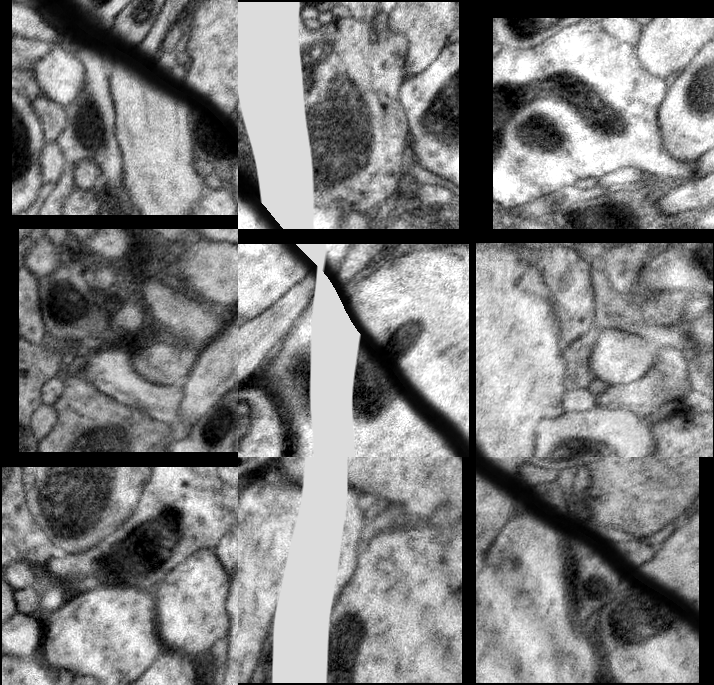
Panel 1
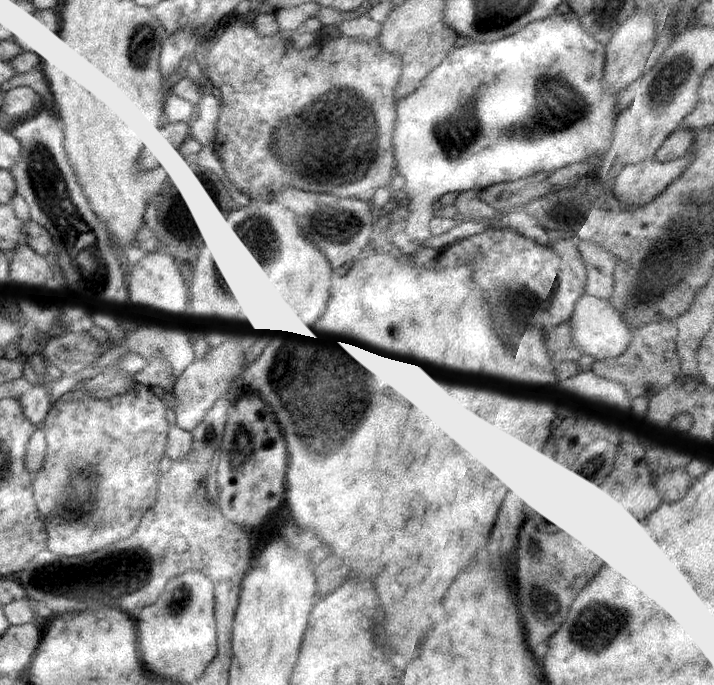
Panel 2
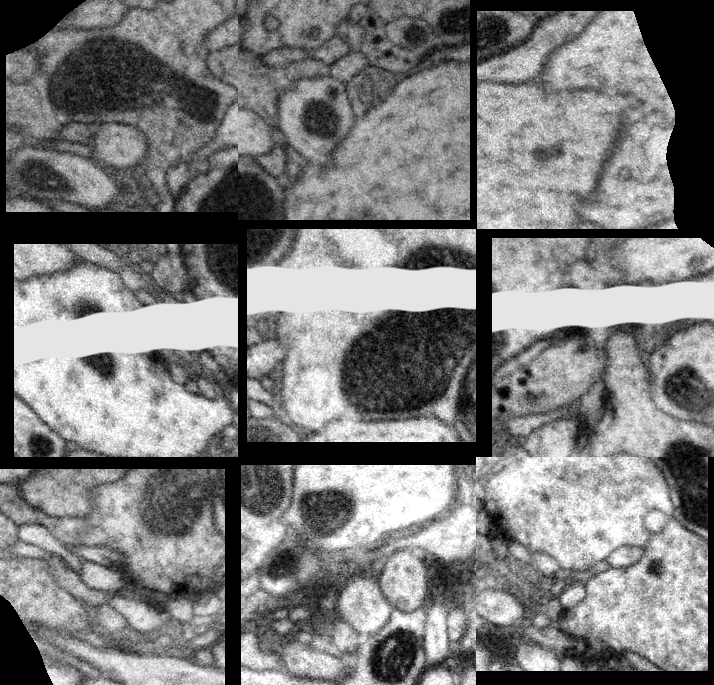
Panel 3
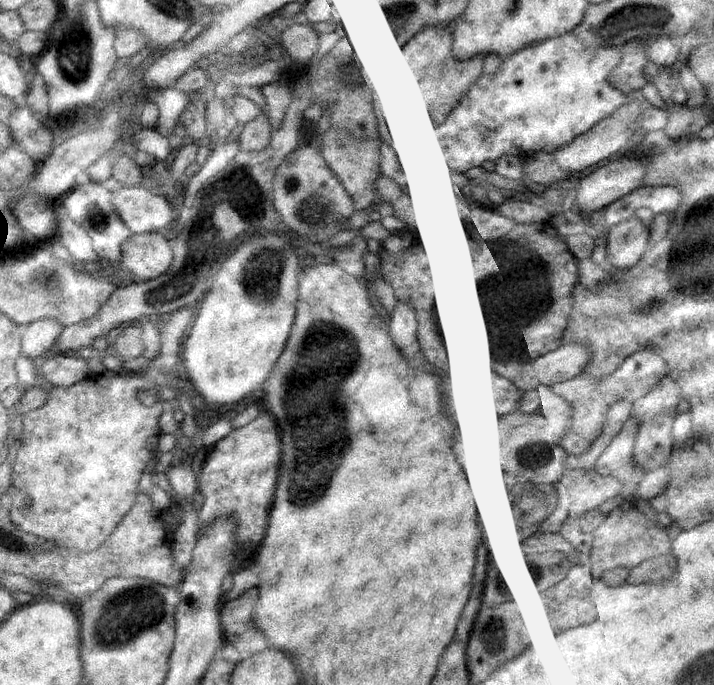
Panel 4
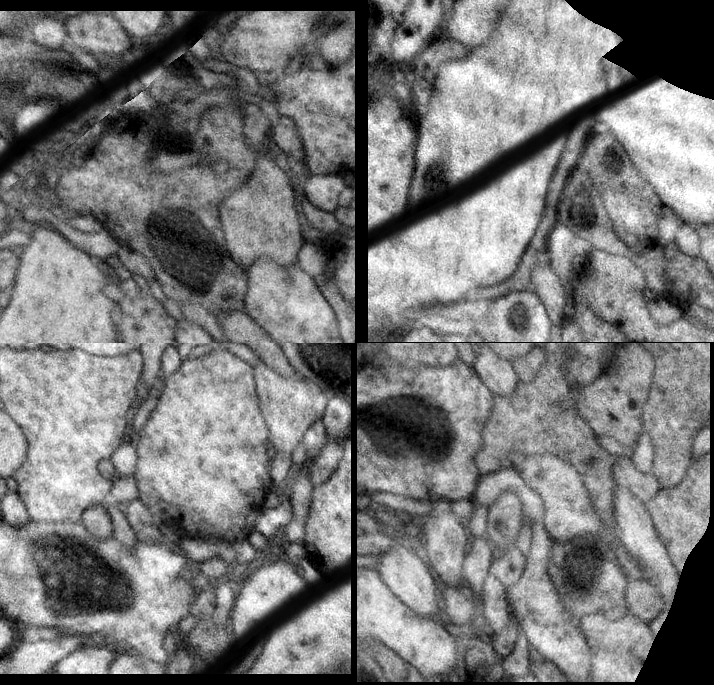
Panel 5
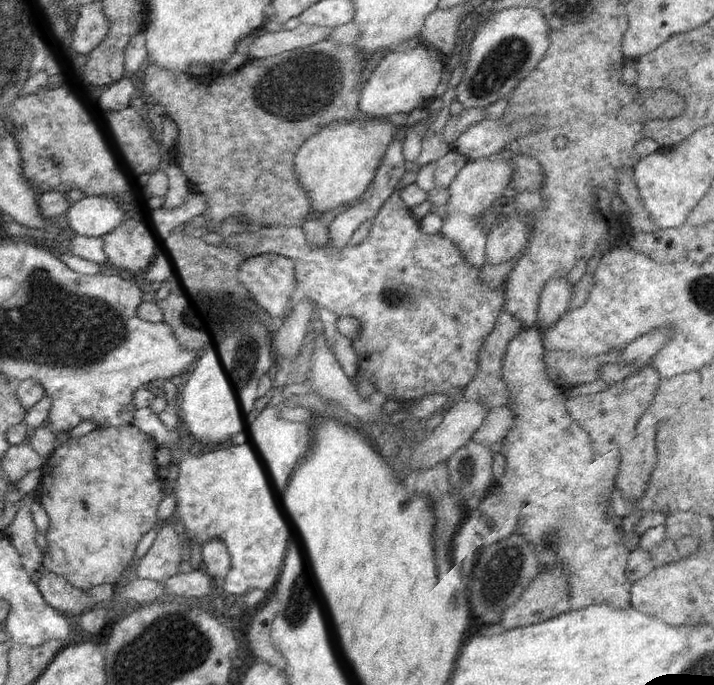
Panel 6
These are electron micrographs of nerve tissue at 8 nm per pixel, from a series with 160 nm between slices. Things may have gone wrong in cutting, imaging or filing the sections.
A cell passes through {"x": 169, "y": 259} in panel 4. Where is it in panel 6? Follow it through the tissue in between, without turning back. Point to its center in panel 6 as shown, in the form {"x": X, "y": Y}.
{"x": 131, "y": 247}

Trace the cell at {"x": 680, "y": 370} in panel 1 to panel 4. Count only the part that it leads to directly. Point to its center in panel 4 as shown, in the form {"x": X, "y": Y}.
{"x": 641, "y": 374}

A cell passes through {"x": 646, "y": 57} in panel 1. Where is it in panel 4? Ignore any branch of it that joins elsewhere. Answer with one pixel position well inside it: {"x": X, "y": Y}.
{"x": 608, "y": 136}

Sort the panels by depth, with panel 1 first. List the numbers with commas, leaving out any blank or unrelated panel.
1, 2, 3, 4, 5, 6

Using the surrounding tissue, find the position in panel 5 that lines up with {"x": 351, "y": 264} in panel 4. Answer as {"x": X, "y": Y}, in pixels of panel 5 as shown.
{"x": 282, "y": 88}

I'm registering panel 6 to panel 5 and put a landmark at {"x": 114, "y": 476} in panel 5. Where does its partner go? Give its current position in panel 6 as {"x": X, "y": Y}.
{"x": 33, "y": 426}

